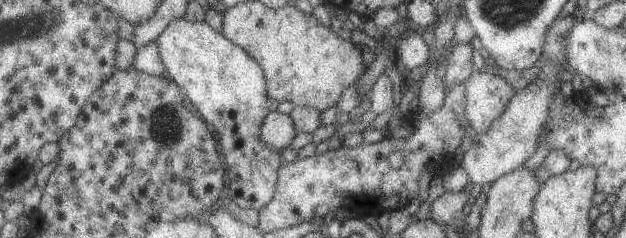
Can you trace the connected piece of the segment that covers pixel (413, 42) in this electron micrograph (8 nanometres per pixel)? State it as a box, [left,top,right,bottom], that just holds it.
[395,32,431,72]

